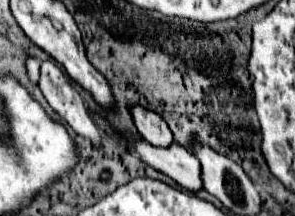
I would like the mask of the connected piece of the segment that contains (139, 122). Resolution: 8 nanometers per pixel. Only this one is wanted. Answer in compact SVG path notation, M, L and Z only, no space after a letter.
M134 106L132 108L132 118L134 118L134 124L136 124L138 132L142 134L142 138L146 142L150 142L152 146L168 148L168 146L174 144L174 138L172 138L172 132L170 132L168 124L156 112Z

